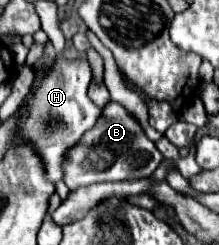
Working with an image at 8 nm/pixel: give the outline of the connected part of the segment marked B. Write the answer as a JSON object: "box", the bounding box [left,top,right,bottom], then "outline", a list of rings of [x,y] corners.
{"box":[64,101,164,191],"outline":[[[108,101],[102,107],[102,115],[76,147],[66,155],[64,163],[64,183],[70,191],[78,187],[102,183],[102,181],[124,181],[124,179],[142,179],[150,177],[164,157],[156,145],[146,137],[138,119],[120,103]]]}

